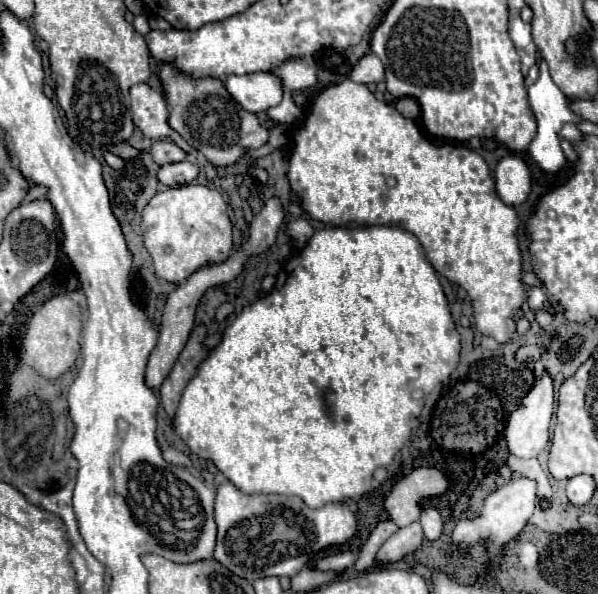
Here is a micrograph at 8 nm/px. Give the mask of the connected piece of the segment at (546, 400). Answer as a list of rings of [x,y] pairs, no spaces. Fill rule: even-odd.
[[[546,374],[540,380],[536,380],[534,388],[526,394],[526,398],[522,400],[520,408],[516,412],[512,412],[508,424],[506,424],[506,444],[508,444],[508,452],[518,456],[518,458],[536,458],[540,452],[546,450],[548,442],[550,442],[550,418],[552,418],[552,378]]]

